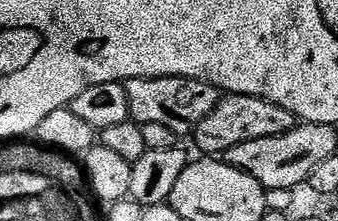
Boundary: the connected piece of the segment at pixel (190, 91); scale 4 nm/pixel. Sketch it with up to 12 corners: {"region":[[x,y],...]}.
{"region":[[200,79],[125,82],[130,120],[190,135],[217,107]]}

